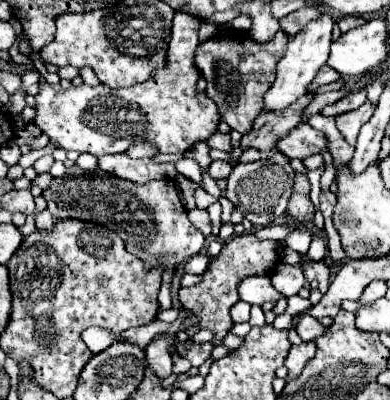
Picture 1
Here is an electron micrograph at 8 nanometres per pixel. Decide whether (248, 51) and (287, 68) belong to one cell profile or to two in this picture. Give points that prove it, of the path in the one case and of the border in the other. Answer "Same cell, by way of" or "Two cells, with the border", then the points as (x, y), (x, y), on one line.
Two cells, with the border (263, 110), (264, 97), (268, 89), (271, 88), (272, 83), (275, 83), (277, 64), (287, 49), (290, 37)

